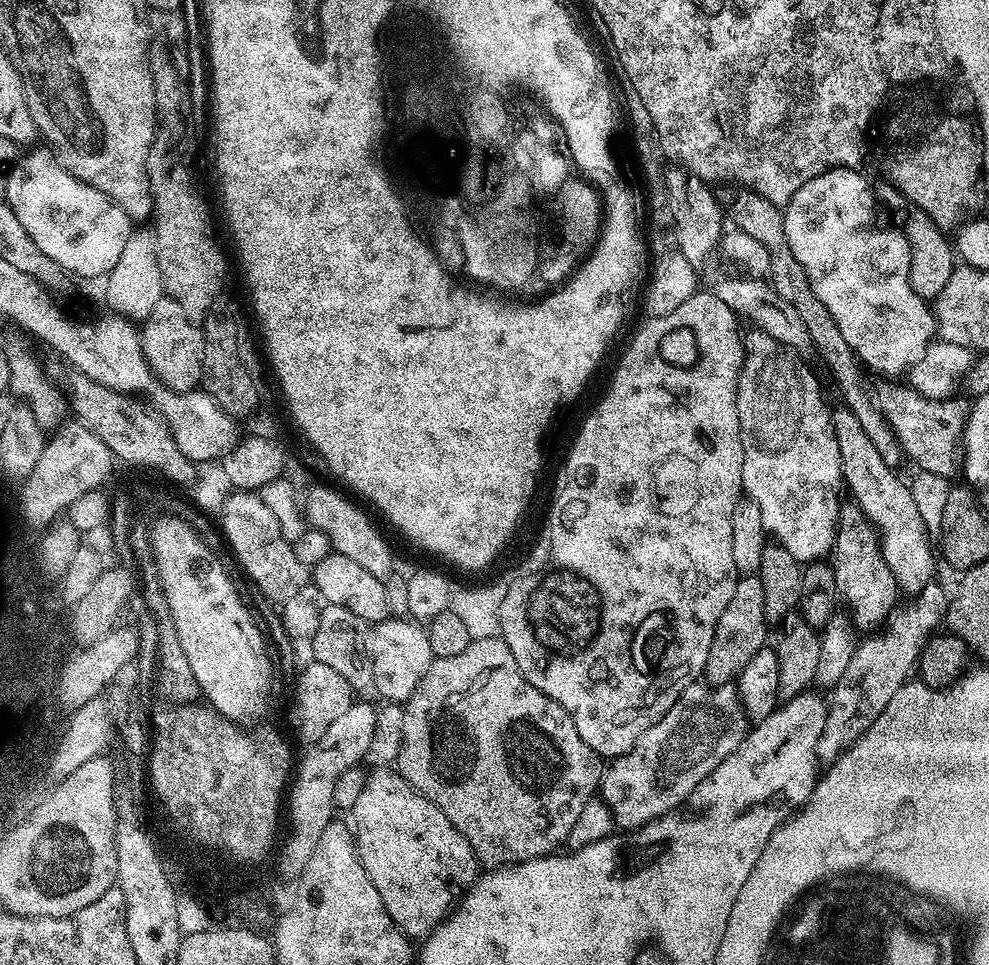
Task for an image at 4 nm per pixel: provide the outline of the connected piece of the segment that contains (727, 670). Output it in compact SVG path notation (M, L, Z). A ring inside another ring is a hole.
M744 574L734 586L734 598L722 610L722 618L718 618L718 626L714 630L714 642L710 642L710 658L706 658L704 676L712 684L724 684L727 680L735 681L741 670L758 654L758 650L766 647L764 640L768 636L769 613L764 611L766 594L762 594L762 582L759 575Z

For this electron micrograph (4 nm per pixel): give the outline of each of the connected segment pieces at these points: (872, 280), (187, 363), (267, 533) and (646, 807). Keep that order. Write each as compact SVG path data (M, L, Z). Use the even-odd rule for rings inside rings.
M831 168L818 174L818 178L810 178L783 209L786 242L790 242L790 250L802 262L814 294L830 310L861 364L865 369L881 372L884 378L892 378L888 376L898 375L903 368L905 371L928 347L938 327L929 301L923 300L912 285L912 251L907 238L899 230L872 228L876 196L862 173L855 168Z
M165 298L150 310L150 314L142 321L139 329L140 341L144 350L144 357L148 359L148 365L152 367L156 377L175 392L191 392L197 385L197 376L204 370L204 329L199 323L191 320L189 309L184 308L178 300Z
M229 491L220 508L220 524L244 572L270 599L283 602L300 595L310 584L310 569L298 562L296 549L288 542L279 520L255 491Z
M683 704L671 708L658 722L654 722L654 726L650 726L650 730L646 730L646 734L642 734L642 738L638 738L636 745L625 756L615 757L605 767L604 779L600 782L598 792L612 812L617 829L639 830L652 820L659 820L660 817L687 804L690 794L694 794L697 786L722 761L730 758L734 750L738 750L738 746L749 731L749 721L743 715L735 716L724 708L707 708L704 704Z

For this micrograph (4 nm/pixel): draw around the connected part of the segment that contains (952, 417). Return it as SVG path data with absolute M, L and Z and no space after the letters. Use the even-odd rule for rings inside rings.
M884 382L880 392L878 388L878 403L884 411L900 442L903 455L908 456L924 472L932 476L952 476L962 468L962 437L966 425L966 416L960 413L959 399L927 400L918 394L911 386L890 386Z

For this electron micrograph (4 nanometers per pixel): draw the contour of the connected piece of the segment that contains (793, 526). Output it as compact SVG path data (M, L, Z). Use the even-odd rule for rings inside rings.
M751 330L752 332L745 331L744 337L744 365L740 367L740 377L738 378L738 386L736 387L736 413L738 414L738 426L740 427L740 437L742 438L742 450L744 451L744 461L742 462L742 482L744 483L742 492L745 497L754 502L758 502L758 510L762 513L762 522L764 523L765 533L771 534L772 532L775 539L785 548L790 550L790 554L794 554L794 558L801 562L817 561L819 558L824 558L829 555L832 551L832 546L835 542L836 532L836 520L839 518L839 510L842 503L842 497L840 497L840 488L842 492L842 485L844 484L844 471L842 470L842 458L838 454L838 438L834 438L834 426L832 425L832 414L829 405L824 405L824 396L820 393L820 384L816 381L814 373L808 369L808 364L803 360L801 353L797 349L790 348L788 345L778 342L765 332L759 330Z

